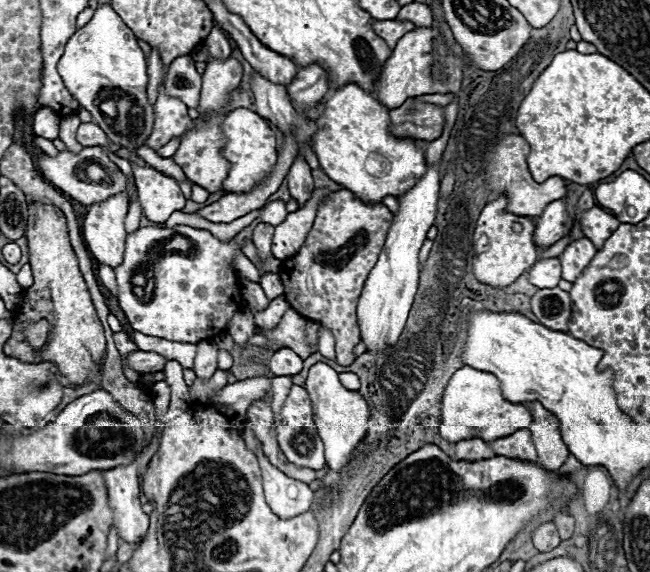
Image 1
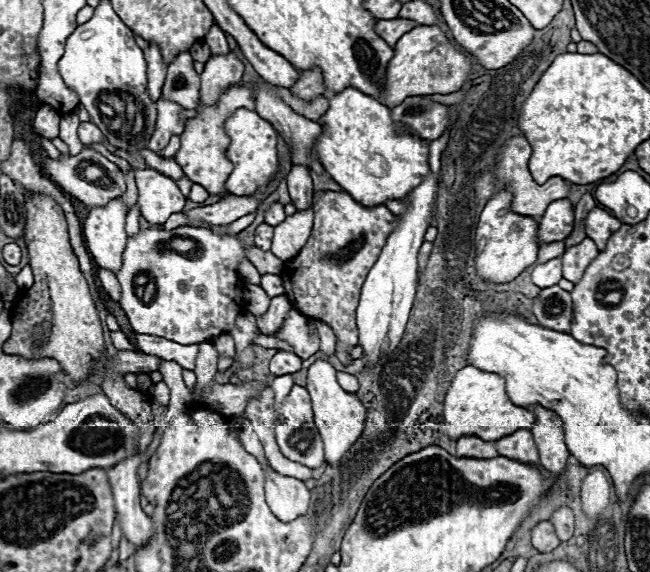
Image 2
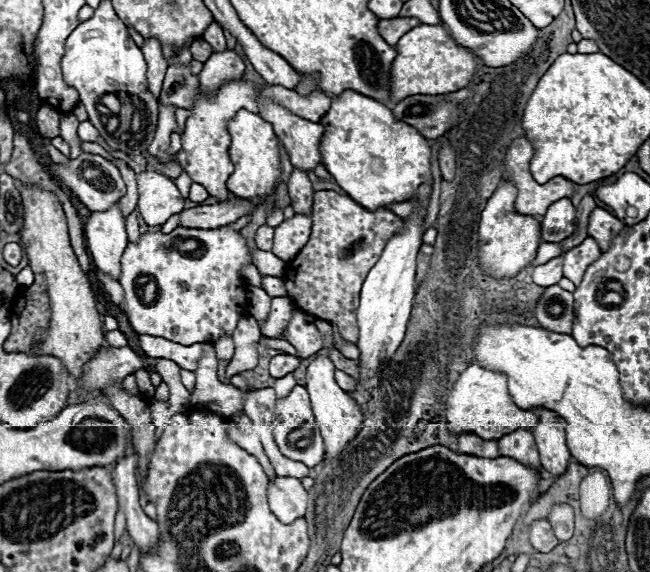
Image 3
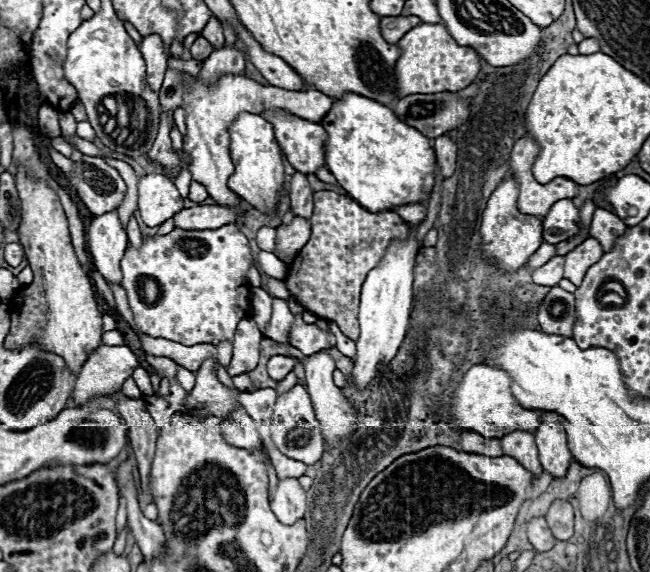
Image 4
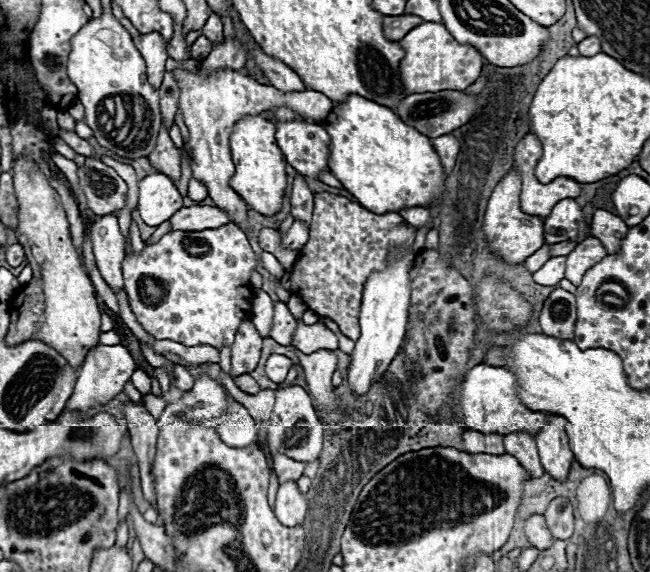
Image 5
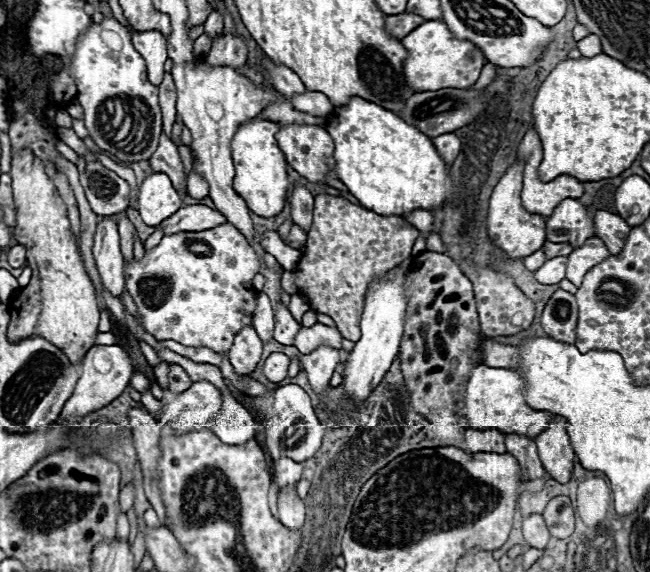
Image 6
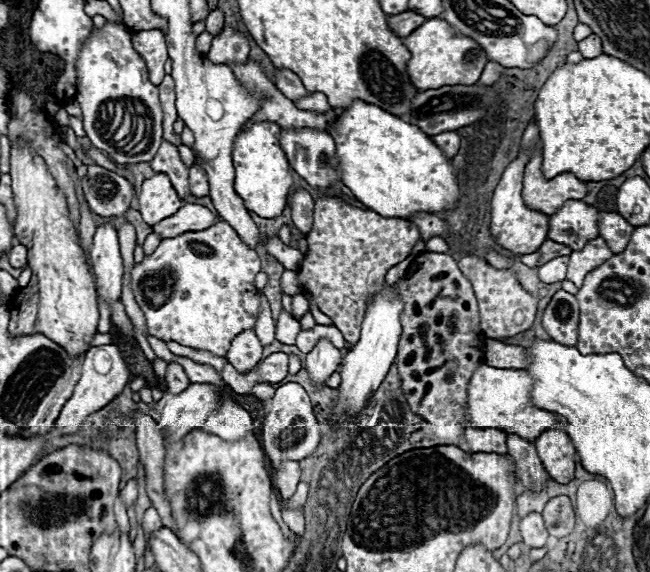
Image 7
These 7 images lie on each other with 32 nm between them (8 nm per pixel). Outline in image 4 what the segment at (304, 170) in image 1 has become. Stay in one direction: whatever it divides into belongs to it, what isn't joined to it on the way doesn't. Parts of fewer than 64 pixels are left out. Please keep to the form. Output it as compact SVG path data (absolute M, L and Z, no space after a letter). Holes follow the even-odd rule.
M294 172L290 180L290 200L292 200L292 212L294 216L310 218L312 216L312 188L302 172Z

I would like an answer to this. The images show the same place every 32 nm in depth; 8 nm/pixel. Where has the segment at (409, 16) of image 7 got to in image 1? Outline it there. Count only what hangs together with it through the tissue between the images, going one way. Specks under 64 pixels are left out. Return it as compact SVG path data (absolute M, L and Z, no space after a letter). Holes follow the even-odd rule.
M388 20L388 22L372 22L374 32L388 44L388 48L392 50L396 46L396 42L410 30L414 30L416 26L412 22L398 22L398 20Z

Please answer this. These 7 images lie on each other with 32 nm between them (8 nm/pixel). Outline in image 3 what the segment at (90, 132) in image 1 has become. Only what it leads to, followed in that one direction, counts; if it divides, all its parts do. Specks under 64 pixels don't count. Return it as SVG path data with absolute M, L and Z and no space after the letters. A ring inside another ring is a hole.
M80 122L78 136L82 142L98 142L100 140L100 132L90 122Z

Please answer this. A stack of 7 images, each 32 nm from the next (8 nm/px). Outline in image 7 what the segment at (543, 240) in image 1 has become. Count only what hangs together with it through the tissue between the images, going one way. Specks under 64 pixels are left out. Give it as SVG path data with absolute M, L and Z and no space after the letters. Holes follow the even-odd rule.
M566 200L548 220L548 240L580 250L584 242L598 236L598 210L582 200Z

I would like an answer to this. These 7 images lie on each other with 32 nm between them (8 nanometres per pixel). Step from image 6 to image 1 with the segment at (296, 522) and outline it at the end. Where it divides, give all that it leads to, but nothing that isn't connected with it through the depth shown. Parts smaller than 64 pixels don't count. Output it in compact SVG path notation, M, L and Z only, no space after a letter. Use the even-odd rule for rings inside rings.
M262 448L256 450L256 456L262 468L266 502L270 504L274 514L278 514L280 518L292 518L312 506L314 490L310 490L308 484L288 478L284 472L280 472L274 464L270 464Z

